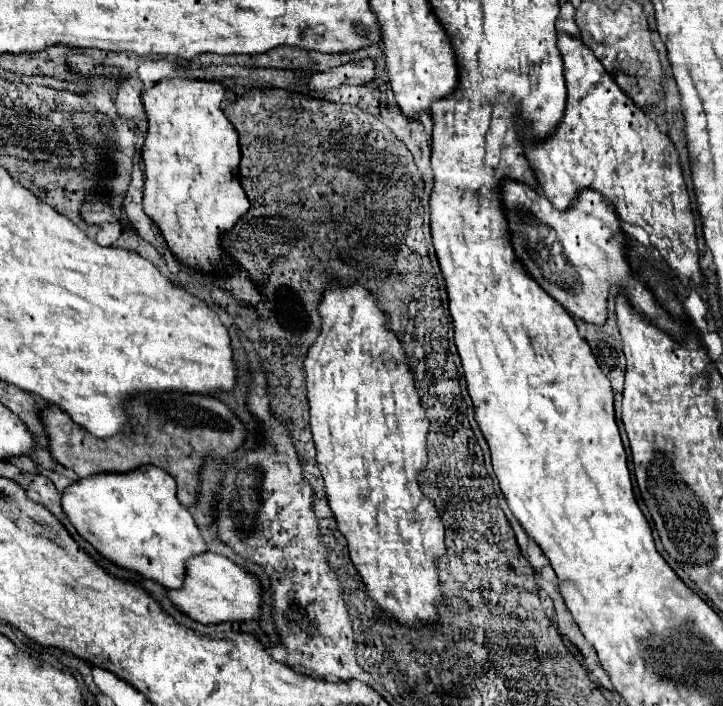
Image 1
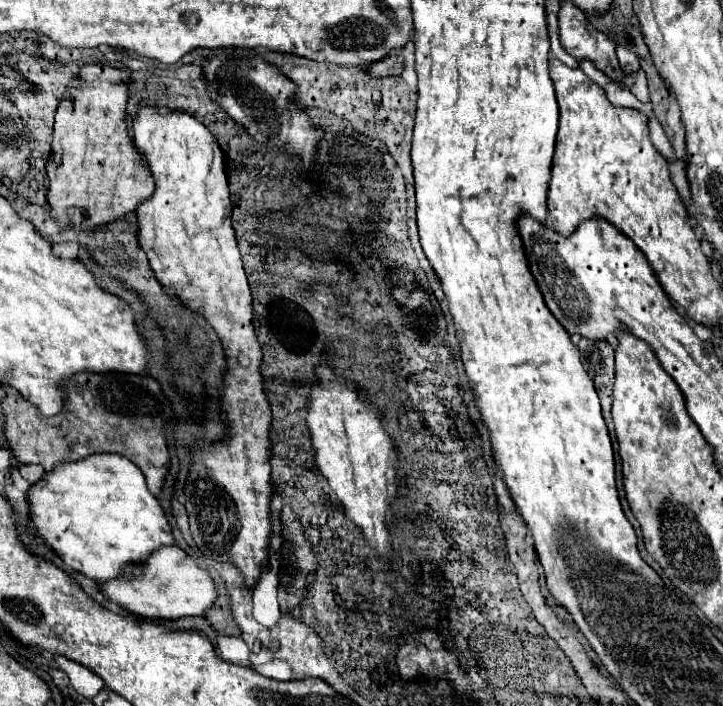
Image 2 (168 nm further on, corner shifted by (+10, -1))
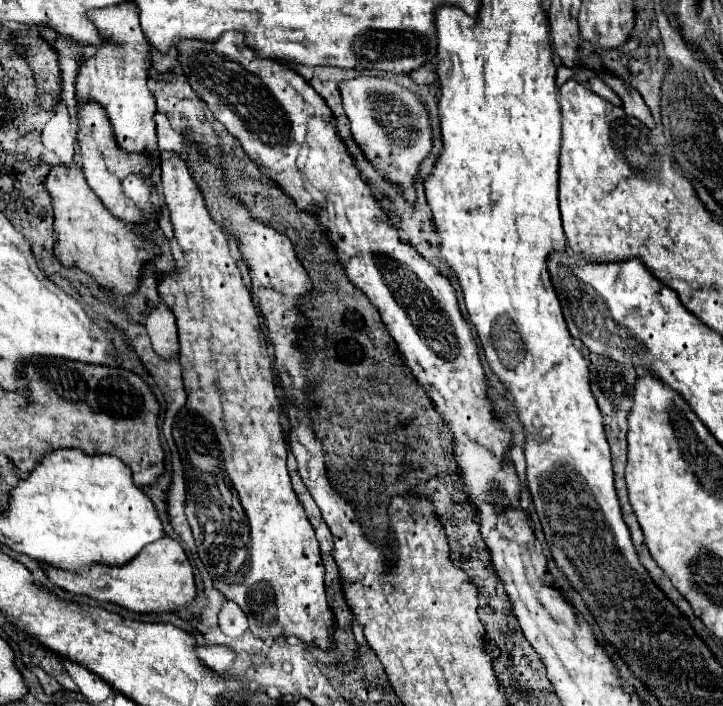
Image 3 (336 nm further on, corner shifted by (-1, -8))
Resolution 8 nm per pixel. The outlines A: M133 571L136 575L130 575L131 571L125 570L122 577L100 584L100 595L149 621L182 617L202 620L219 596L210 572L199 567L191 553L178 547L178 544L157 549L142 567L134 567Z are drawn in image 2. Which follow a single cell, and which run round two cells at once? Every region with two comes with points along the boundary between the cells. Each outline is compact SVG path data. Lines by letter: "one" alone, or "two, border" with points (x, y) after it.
A: one

